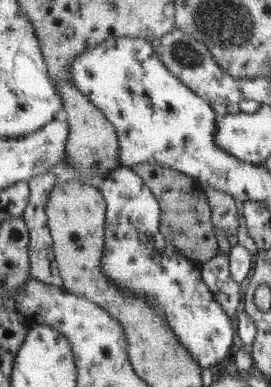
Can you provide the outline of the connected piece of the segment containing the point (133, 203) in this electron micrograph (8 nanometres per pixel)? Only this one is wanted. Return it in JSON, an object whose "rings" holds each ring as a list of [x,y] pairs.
{"rings":[[[122,166],[100,186],[107,202],[107,248],[102,273],[121,289],[141,295],[155,309],[163,311],[179,343],[203,369],[219,365],[235,341],[235,319],[215,300],[205,282],[203,264],[169,244],[161,232],[161,205],[150,185],[132,168]]]}

